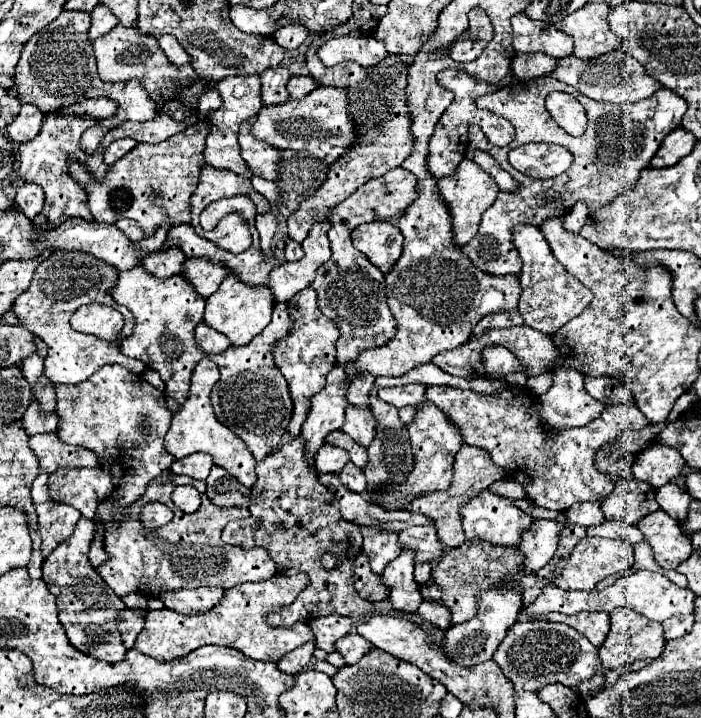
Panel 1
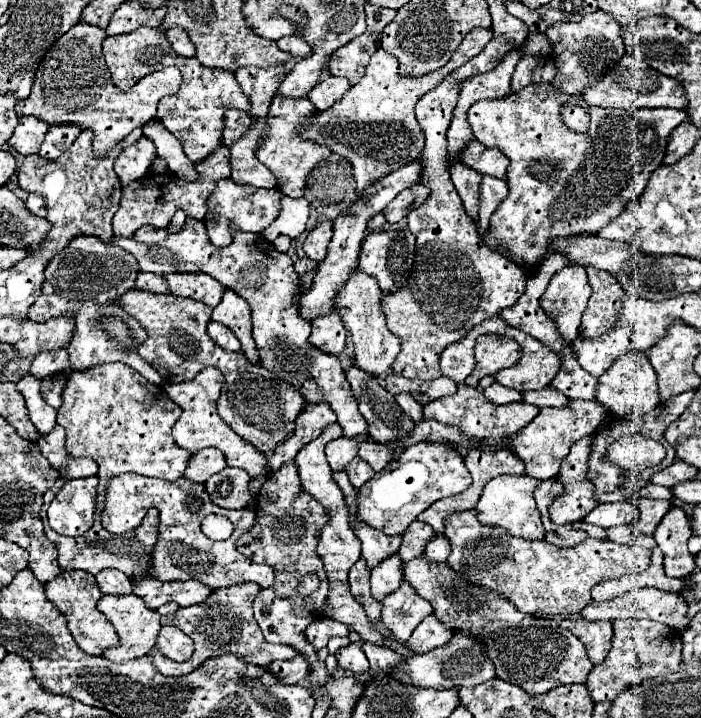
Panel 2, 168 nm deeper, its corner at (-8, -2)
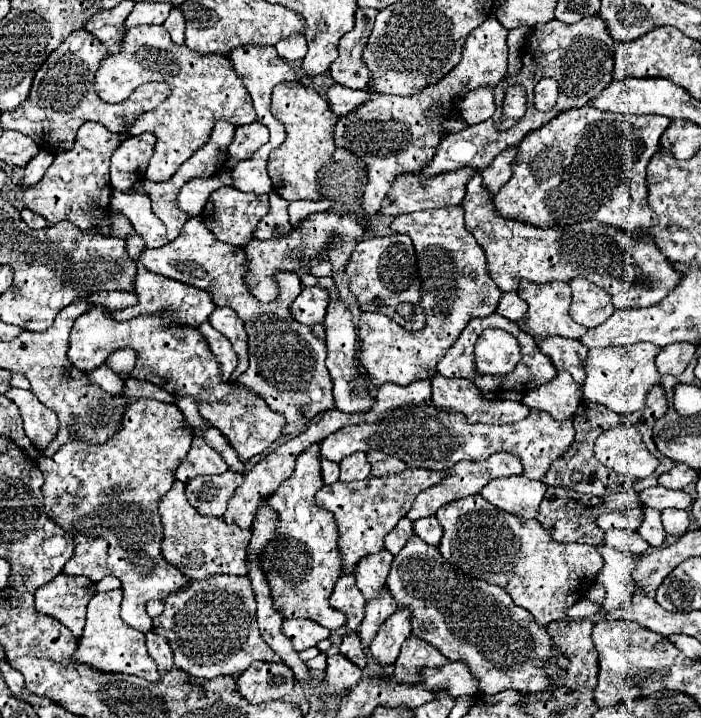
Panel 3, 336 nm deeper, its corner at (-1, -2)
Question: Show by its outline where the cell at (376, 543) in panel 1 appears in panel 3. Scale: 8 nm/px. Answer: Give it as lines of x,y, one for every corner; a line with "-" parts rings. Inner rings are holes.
383,586
377,594
377,598
367,600
365,604
365,618
359,626
359,636
363,640
363,646
369,646
373,640
373,634
379,630
381,622
385,622
385,618
389,618
389,614
393,614
393,610
397,610
397,602
393,600
391,592
387,586

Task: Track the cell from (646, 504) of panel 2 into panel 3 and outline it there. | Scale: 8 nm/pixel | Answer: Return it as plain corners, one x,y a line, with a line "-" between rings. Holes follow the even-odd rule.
643,508
643,522
639,526
639,534
651,544
661,546
665,540
663,524
661,524
661,512
655,508

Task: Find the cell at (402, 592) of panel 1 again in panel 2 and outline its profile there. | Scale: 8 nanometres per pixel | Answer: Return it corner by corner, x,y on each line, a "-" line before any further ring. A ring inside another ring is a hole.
402,582
396,592
382,600
382,624
392,632
392,638
400,644
410,638
412,630
428,614
432,614
432,606
424,602
424,598
420,598
408,582

